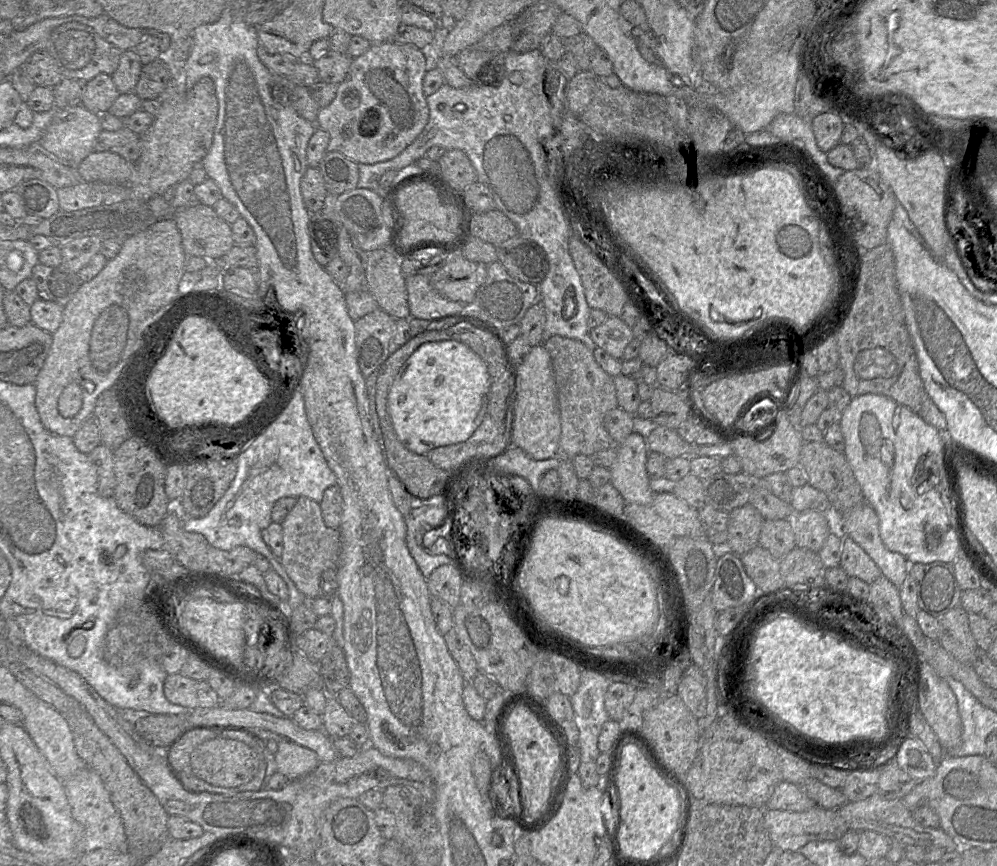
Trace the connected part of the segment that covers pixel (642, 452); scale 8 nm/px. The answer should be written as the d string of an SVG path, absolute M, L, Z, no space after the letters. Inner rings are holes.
M637 432L617 445L617 457L609 468L610 482L627 504L647 505L654 499L646 470L647 456L646 439Z

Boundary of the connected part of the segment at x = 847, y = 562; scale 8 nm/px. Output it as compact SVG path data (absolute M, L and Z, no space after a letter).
M844 536L840 567L849 577L857 577L869 585L882 573L871 557L851 537Z

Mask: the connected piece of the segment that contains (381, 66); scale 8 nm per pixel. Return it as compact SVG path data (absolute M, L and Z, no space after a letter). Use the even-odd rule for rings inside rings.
M395 42L373 44L364 54L353 58L335 98L327 107L320 108L316 118L318 128L330 135L327 152L340 152L357 164L375 164L399 155L428 123L429 108L423 92L423 78L430 66L431 56L427 50Z

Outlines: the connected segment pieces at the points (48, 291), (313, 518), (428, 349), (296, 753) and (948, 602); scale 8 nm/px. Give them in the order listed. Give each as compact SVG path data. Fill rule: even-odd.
M37 263L32 269L34 281L40 299L53 301L65 306L81 285L77 273L62 267L49 267Z
M301 496L281 523L283 553L281 564L297 589L307 600L319 596L321 574L327 569L337 569L340 554L340 531L325 525L320 503Z
M454 340L426 342L402 365L388 393L388 413L394 431L410 451L426 455L434 448L466 441L482 423L488 408L489 374L485 362L470 347Z
M289 740L278 742L275 758L277 771L284 774L289 780L306 776L319 764L316 752Z
M915 563L909 573L918 584L919 610L940 618L960 605L961 589L953 563Z

